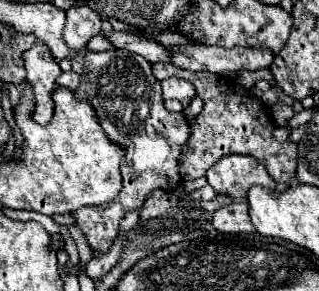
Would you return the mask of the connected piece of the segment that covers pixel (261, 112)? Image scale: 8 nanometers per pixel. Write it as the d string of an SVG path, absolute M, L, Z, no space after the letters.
M154 63L154 75L160 81L166 77L180 77L180 79L190 81L196 87L196 97L204 101L204 109L200 111L196 121L190 123L188 143L186 147L182 147L178 171L184 181L204 177L206 171L220 157L228 153L242 153L242 155L250 155L258 159L260 163L264 163L266 171L276 183L294 185L292 179L296 177L296 157L298 157L296 143L286 145L274 139L272 133L276 129L276 123L272 119L272 111L258 97L254 97L248 89L232 81L226 83L222 75L214 75L206 71L198 71L198 73L182 71L178 67L172 67L172 63Z

